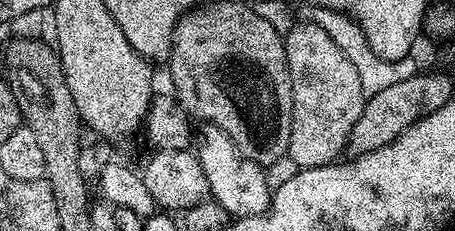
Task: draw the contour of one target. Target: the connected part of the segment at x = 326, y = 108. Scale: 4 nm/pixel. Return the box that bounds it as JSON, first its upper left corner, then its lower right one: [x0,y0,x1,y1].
[285,22,365,169]

